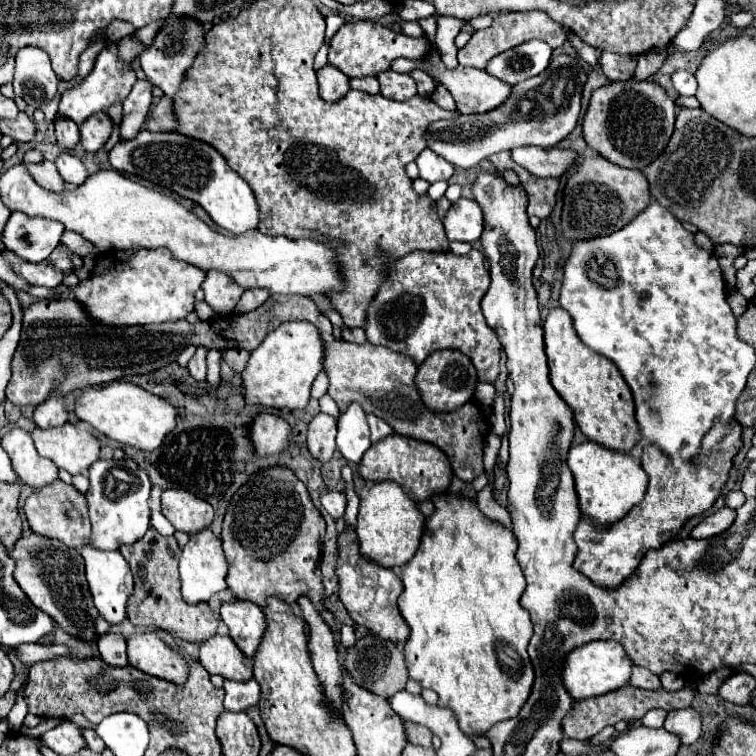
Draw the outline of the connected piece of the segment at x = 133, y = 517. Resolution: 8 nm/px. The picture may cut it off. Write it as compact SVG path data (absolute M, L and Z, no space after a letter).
M96 460L90 466L90 488L86 492L92 522L90 542L100 550L118 550L120 544L140 540L150 528L150 488L148 474L134 460Z

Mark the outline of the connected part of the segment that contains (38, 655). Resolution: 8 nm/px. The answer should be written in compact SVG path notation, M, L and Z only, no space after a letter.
M34 642L34 644L22 644L22 646L16 648L16 652L18 652L18 658L20 658L26 666L36 664L38 660L52 660L52 658L56 658L56 656L68 654L66 646L40 644L40 642Z

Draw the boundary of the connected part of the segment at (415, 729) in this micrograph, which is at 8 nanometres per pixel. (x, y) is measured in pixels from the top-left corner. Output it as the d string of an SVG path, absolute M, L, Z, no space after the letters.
M406 722L406 732L408 732L412 744L424 746L424 748L430 748L430 746L432 746L432 742L430 742L430 740L432 740L432 732L430 732L426 726Z

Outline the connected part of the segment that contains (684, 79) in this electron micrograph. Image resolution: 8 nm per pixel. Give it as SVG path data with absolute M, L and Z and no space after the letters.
M676 70L672 74L672 84L680 96L694 96L696 94L696 78L690 76L686 70Z

